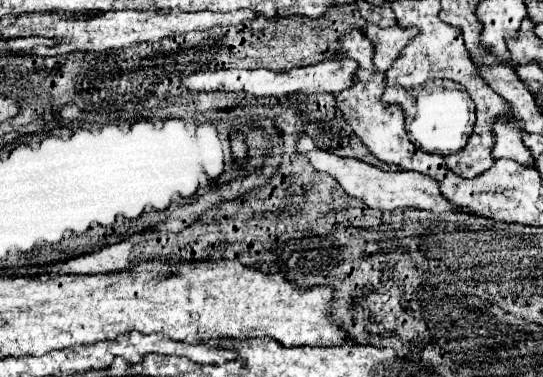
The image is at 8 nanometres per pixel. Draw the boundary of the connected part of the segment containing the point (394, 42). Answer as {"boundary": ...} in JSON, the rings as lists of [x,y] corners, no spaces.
{"boundary":[[[368,23],[364,35],[374,45],[374,67],[376,67],[376,71],[386,71],[396,61],[396,57],[404,49],[404,45],[418,35],[418,31],[416,29],[402,29],[398,25],[382,29],[374,23]]]}

